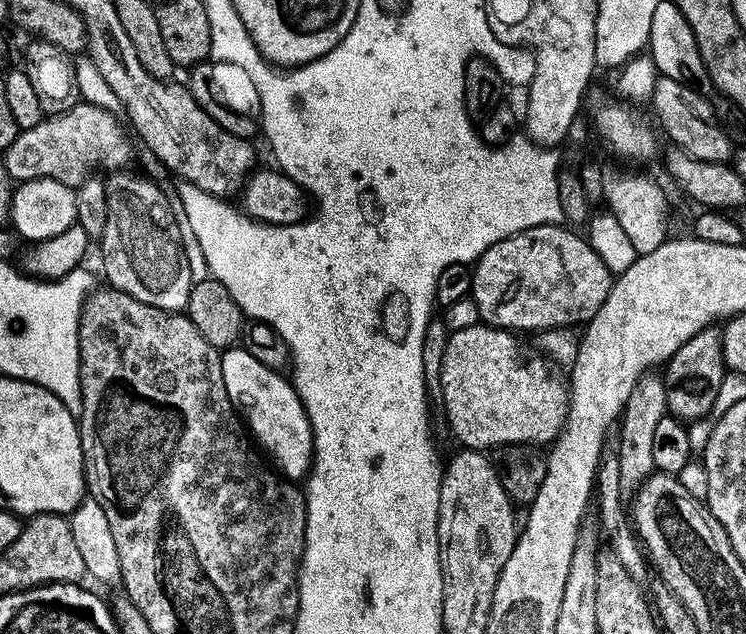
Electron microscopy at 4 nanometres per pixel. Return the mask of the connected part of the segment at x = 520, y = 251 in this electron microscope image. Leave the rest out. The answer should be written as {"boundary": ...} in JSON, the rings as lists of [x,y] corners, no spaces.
{"boundary":[[[563,223],[543,224],[491,244],[472,268],[470,298],[478,306],[481,321],[491,324],[493,328],[531,334],[547,332],[550,328],[587,325],[594,314],[598,314],[602,302],[606,302],[614,283],[614,273],[604,264],[589,241],[578,233]]]}

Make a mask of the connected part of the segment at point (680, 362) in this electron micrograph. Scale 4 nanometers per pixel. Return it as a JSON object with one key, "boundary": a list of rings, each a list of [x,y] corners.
{"boundary":[[[719,327],[704,328],[694,338],[682,342],[666,362],[662,376],[668,387],[668,412],[681,422],[703,420],[716,407],[716,395],[726,375]]]}

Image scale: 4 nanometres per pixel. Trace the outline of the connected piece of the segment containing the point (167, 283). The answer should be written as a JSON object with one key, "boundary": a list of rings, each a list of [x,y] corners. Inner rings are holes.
{"boundary":[[[132,170],[113,171],[109,175],[112,177],[106,180],[106,222],[98,239],[100,256],[104,259],[104,276],[108,279],[105,281],[111,287],[130,294],[130,298],[138,298],[138,302],[146,302],[161,312],[183,313],[188,307],[194,275],[192,264],[180,245],[181,221],[174,211],[173,201],[172,204],[168,201],[167,194],[154,181],[128,171]]]}

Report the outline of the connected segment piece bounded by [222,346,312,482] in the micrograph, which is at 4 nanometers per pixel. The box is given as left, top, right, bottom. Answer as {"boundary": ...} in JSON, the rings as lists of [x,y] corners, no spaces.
{"boundary":[[[233,346],[223,353],[222,378],[226,382],[226,394],[230,394],[230,402],[236,405],[251,439],[259,445],[263,455],[274,465],[275,471],[293,482],[303,481],[312,468],[312,427],[291,379],[262,366],[262,362],[258,362],[258,358],[254,358],[254,354],[250,354],[243,346]]]}

